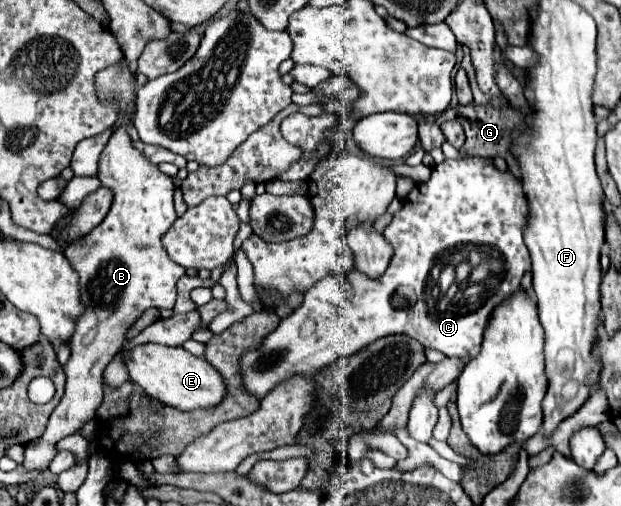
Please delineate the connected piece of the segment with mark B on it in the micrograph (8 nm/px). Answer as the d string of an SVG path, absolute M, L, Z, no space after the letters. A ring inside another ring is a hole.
M123 61L123 65L113 65L111 69L101 71L97 77L97 89L99 89L101 99L109 101L115 97L117 105L119 105L119 121L113 127L111 141L107 143L105 151L99 157L99 179L101 179L103 187L113 191L113 205L111 205L107 217L89 235L71 243L65 249L67 261L79 273L79 293L81 293L81 301L85 305L85 311L75 321L75 333L71 337L71 357L63 365L63 371L67 373L65 395L63 395L61 403L53 409L45 433L33 445L25 447L23 465L27 469L37 469L37 471L45 471L51 465L53 457L57 455L57 443L61 439L65 439L73 433L79 433L87 421L95 419L95 411L103 401L103 371L111 363L111 359L121 351L129 325L133 325L135 319L141 317L141 313L149 307L173 309L175 297L177 297L177 281L179 281L179 277L185 275L185 269L169 259L169 255L161 243L163 235L169 231L169 227L177 219L175 209L173 209L173 179L169 175L161 173L157 165L149 163L137 149L133 149L131 137L127 135L129 121L125 121L125 109L129 103L135 101L135 93L137 93L135 91L135 75L129 71L127 61Z

